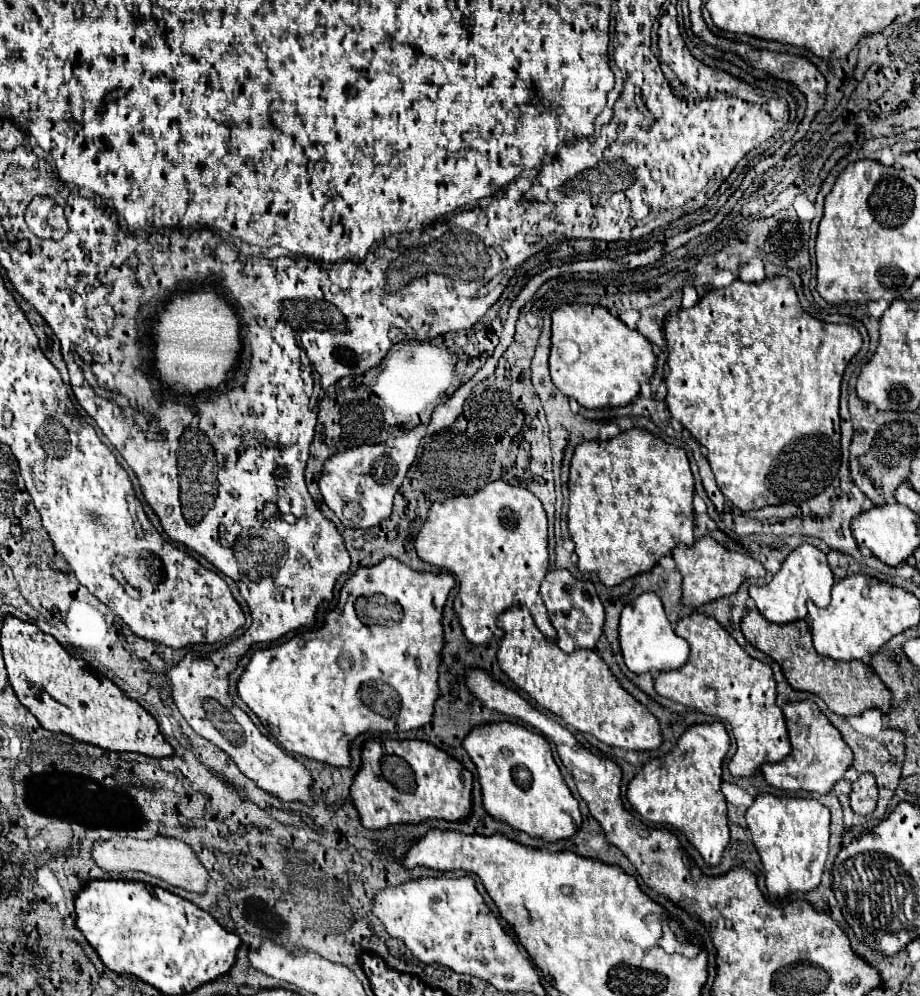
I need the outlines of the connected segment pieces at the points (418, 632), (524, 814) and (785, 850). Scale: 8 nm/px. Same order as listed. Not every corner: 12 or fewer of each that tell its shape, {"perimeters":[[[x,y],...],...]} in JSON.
{"perimeters":[[[358,568],[236,688],[284,746],[348,766],[430,722],[450,574]],[[474,726],[462,744],[492,818],[548,842],[582,824],[544,736]],[[760,794],[746,822],[782,898],[820,884],[830,810]]]}

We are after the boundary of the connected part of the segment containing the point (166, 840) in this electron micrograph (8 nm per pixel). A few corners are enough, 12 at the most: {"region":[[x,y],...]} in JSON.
{"region":[[98,840],[106,872],[138,870],[204,892],[208,872],[182,840]]}

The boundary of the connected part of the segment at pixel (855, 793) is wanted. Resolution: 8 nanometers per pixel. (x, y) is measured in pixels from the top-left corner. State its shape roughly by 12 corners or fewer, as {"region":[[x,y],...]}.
{"region":[[870,772],[852,784],[850,804],[856,814],[868,816],[878,800]]}

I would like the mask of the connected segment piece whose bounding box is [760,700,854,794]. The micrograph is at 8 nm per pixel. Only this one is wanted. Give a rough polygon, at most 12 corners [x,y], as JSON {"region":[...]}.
{"region":[[812,700],[788,702],[792,752],[760,768],[780,790],[828,794],[852,750]]}

